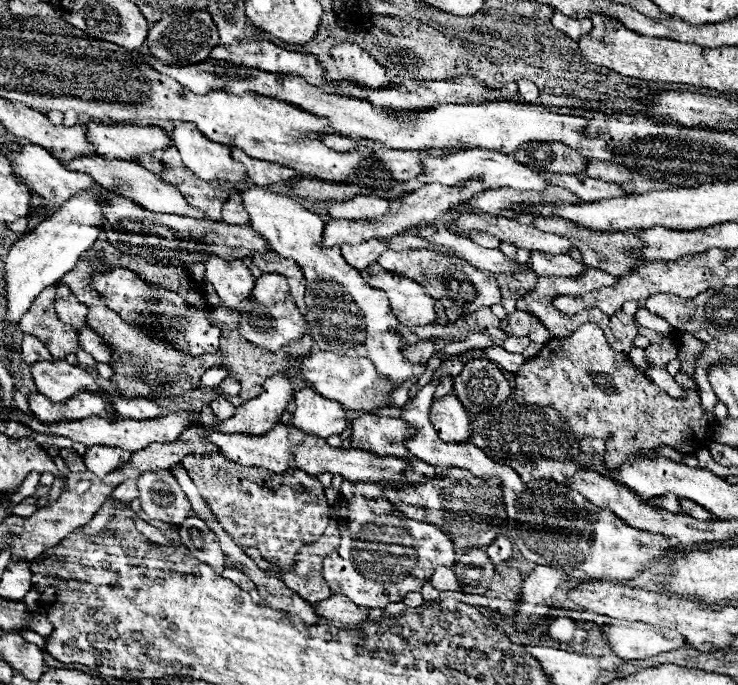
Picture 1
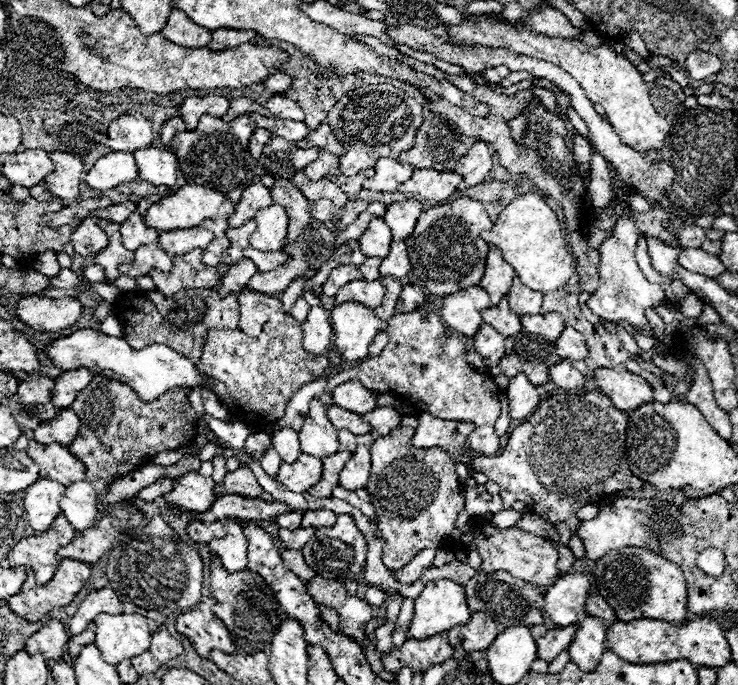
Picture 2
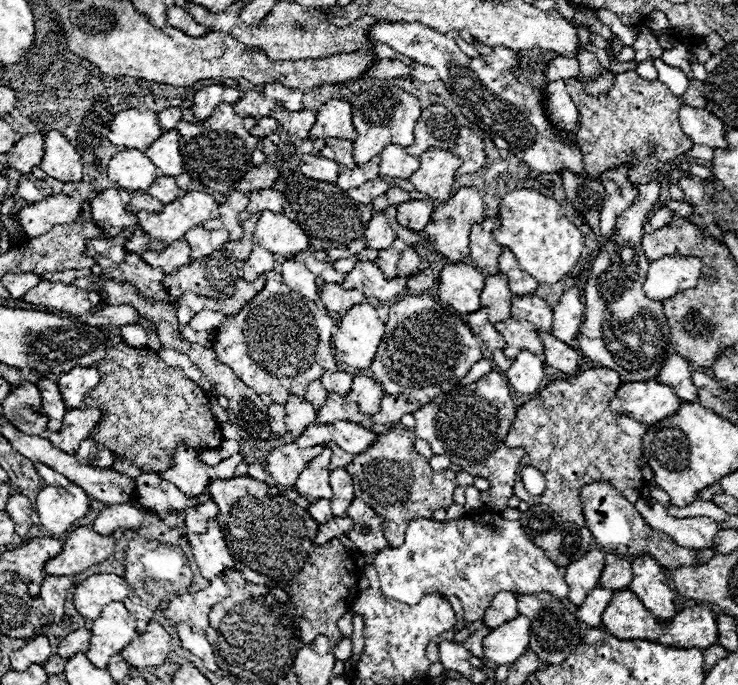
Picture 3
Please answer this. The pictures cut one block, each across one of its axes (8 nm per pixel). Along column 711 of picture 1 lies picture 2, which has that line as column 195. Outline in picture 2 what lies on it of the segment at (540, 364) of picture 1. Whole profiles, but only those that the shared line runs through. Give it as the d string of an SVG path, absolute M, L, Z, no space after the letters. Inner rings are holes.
M98 374L80 392L80 398L72 402L72 410L76 410L82 428L68 450L84 462L86 480L92 482L96 494L106 490L114 478L148 464L158 452L190 448L198 426L198 416L188 404L188 390L172 390L172 394L156 398L156 402L144 402L124 382L108 382L108 378L100 378Z

